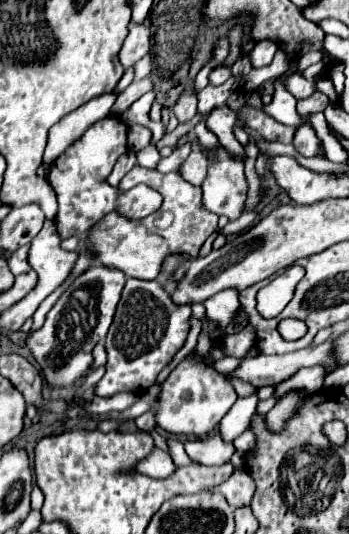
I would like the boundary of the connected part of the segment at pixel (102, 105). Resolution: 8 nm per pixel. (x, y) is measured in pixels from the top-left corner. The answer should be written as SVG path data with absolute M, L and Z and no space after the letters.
M114 93L101 95L69 113L62 121L58 121L50 129L42 163L50 165L60 153L64 153L64 149L68 149L68 143L78 141L90 125L107 117L117 96L118 94Z

